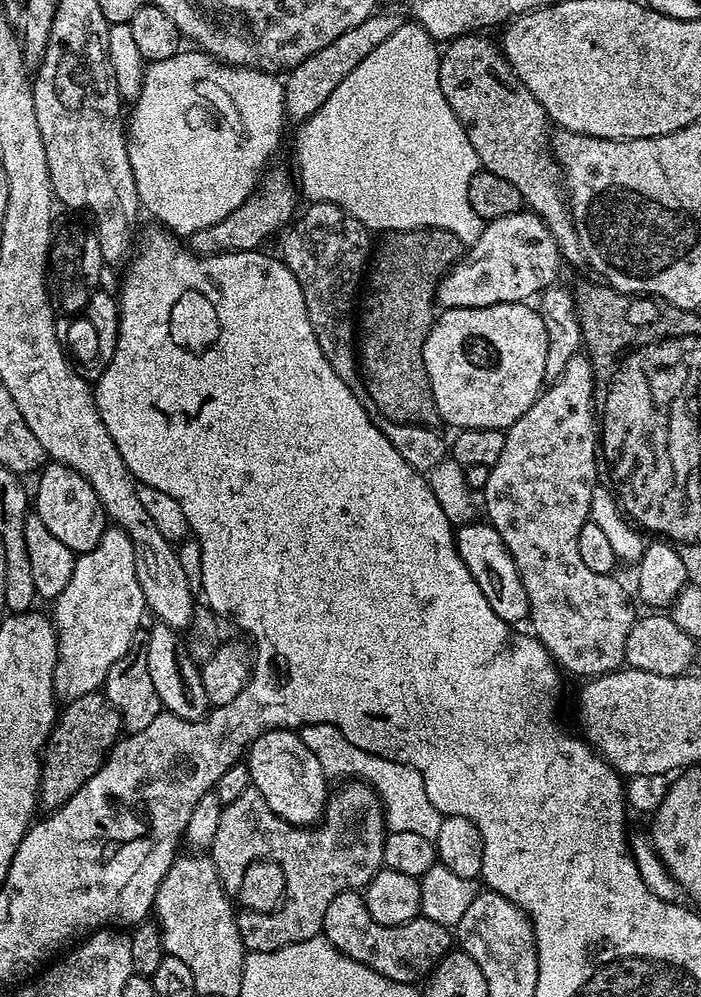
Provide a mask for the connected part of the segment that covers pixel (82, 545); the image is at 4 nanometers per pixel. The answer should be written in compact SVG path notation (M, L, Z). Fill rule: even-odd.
M55 462L45 463L39 476L36 492L34 488L35 516L42 518L50 534L54 534L54 538L59 538L65 546L70 546L72 552L79 554L94 550L106 527L104 507L98 502L98 494L94 494L94 486L90 486L82 474Z

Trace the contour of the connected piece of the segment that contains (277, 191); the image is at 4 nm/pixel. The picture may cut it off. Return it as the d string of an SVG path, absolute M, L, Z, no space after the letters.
M269 167L261 175L256 189L248 195L246 202L242 202L242 206L238 206L233 212L226 214L226 218L222 218L222 222L218 222L214 226L206 226L202 230L188 235L186 238L187 247L198 256L216 256L220 252L254 252L263 245L260 244L263 240L270 239L276 231L279 233L281 230L287 229L298 212L298 207L296 208L296 192L298 196L298 188L294 183L293 173L291 176L284 168L271 168Z

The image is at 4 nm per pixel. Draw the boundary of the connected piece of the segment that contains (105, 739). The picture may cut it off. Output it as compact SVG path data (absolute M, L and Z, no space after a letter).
M103 691L82 694L67 701L59 709L56 725L42 749L39 807L51 814L70 802L70 798L74 798L74 794L78 794L78 790L82 790L82 786L86 786L89 778L103 766L121 732L120 716L114 706L110 706Z

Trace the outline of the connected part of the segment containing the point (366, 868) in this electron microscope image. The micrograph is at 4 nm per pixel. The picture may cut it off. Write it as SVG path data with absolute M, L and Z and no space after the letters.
M344 782L340 789L329 795L326 815L315 826L297 826L288 824L270 806L266 806L266 798L258 794L256 788L250 787L235 802L223 805L220 809L218 834L214 834L214 842L210 855L218 870L218 878L225 892L236 894L240 891L240 883L246 868L258 860L275 861L284 869L285 892L282 906L272 912L241 911L236 918L240 937L248 952L273 952L282 950L282 946L290 946L294 942L306 942L310 938L321 935L326 906L338 893L363 889L380 871L384 859L384 806L380 797L363 782Z

